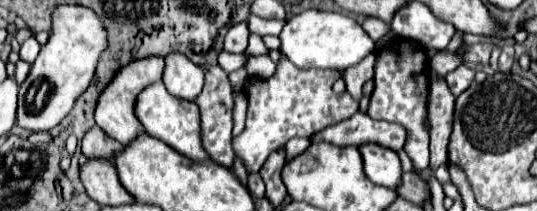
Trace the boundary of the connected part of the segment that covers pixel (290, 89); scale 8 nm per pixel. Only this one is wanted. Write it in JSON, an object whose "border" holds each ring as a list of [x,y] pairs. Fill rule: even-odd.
{"border":[[[281,56],[275,76],[267,80],[247,78],[245,82],[245,90],[249,96],[247,128],[243,130],[241,136],[233,140],[235,156],[243,162],[247,174],[259,172],[267,156],[273,150],[285,146],[287,140],[295,136],[311,138],[323,128],[337,124],[339,120],[351,118],[359,110],[359,102],[355,102],[349,92],[341,92],[341,94],[333,92],[331,86],[337,78],[339,78],[337,70],[295,68],[285,56]]]}

